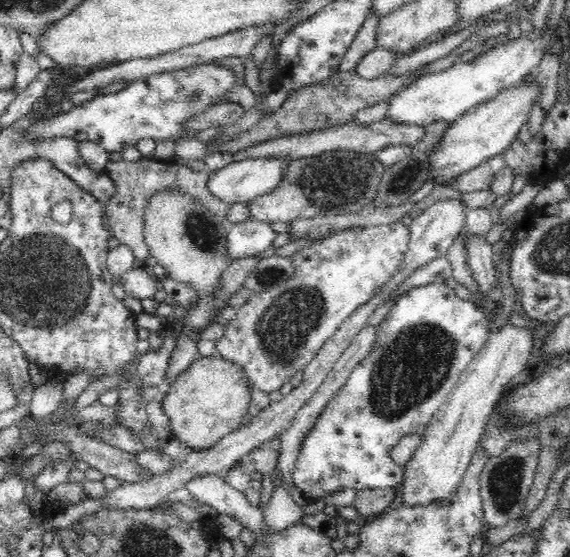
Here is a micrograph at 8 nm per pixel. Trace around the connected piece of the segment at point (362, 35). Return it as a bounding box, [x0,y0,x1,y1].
[339,16,379,72]

